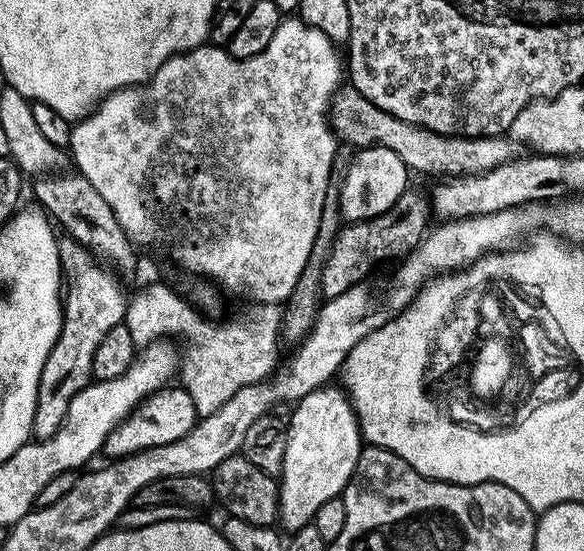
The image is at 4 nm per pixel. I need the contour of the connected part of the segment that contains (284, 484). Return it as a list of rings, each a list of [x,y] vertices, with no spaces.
[[[326,385],[307,393],[307,397],[298,399],[292,408],[293,416],[288,416],[287,449],[283,453],[283,469],[279,476],[279,523],[286,532],[292,533],[310,526],[326,501],[338,498],[344,492],[349,478],[355,473],[355,465],[361,456],[363,440],[361,426],[357,424],[357,415],[353,412],[348,394],[340,386]]]

